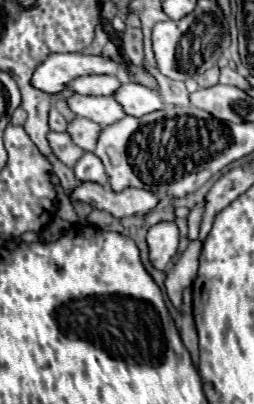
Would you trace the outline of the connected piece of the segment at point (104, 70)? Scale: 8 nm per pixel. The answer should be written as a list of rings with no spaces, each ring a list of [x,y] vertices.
[[[50,54],[32,74],[32,86],[46,94],[62,94],[68,82],[84,74],[116,74],[118,64],[104,56]]]

